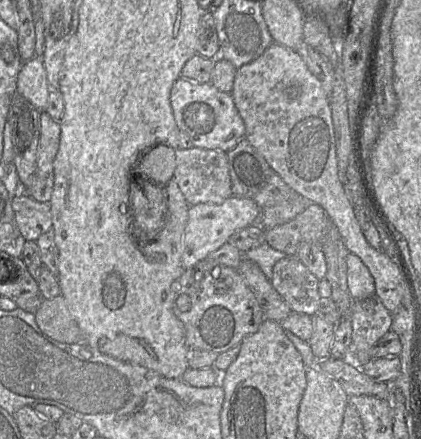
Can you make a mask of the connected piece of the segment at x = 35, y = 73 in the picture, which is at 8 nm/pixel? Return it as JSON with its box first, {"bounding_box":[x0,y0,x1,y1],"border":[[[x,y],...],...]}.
{"bounding_box":[16,55,50,111],"border":[[[35,55],[30,60],[24,61],[17,76],[16,91],[36,109],[45,111],[50,85],[41,56]]]}

